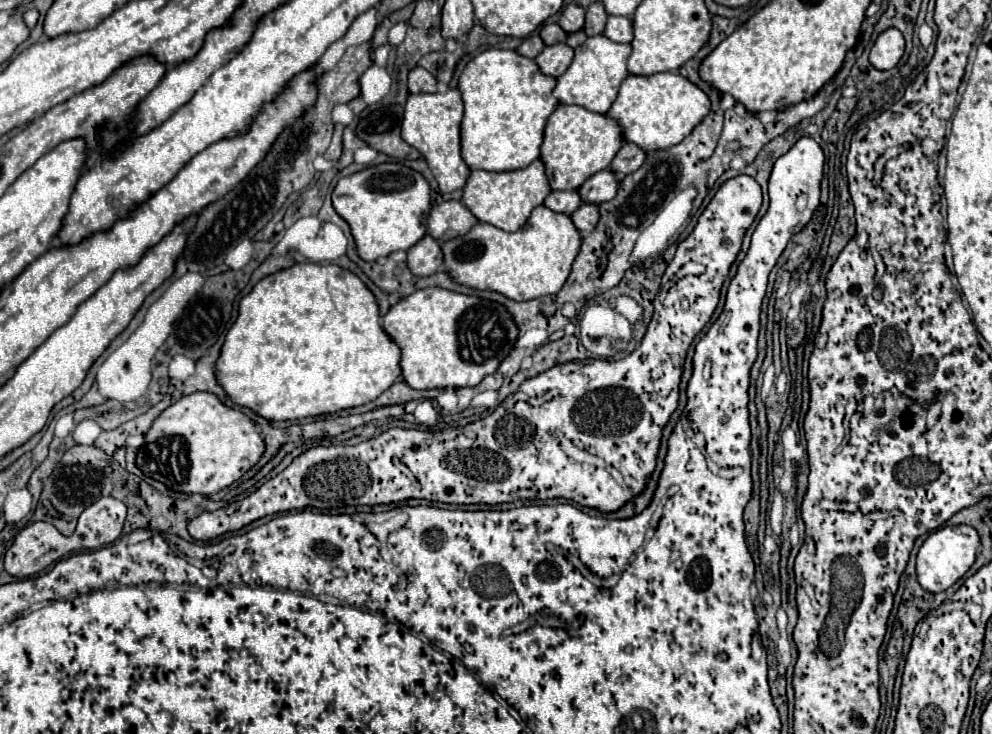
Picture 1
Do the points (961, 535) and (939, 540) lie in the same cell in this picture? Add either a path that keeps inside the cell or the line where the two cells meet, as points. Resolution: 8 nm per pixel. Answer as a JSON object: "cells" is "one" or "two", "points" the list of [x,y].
{"cells":"one","points":[[951,542]]}

